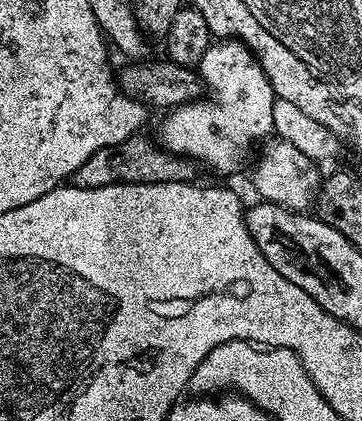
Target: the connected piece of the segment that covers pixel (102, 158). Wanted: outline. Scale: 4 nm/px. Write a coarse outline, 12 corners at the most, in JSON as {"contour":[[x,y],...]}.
{"contour":[[140,132],[93,152],[81,188],[190,182],[201,173]]}

